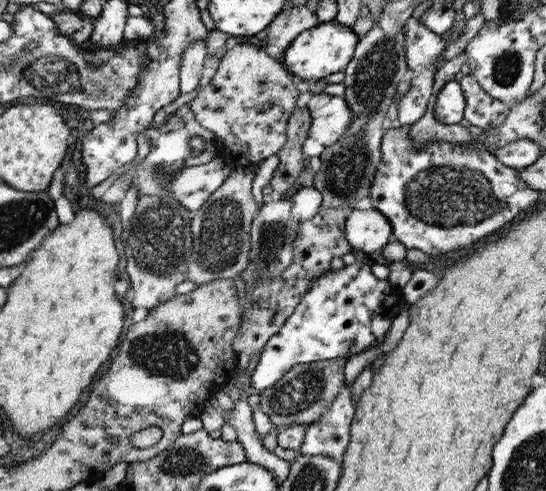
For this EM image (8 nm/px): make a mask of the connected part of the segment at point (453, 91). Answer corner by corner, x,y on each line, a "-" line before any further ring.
452,79
440,90
434,105
434,116
442,124
456,124
463,118
465,96
460,83

